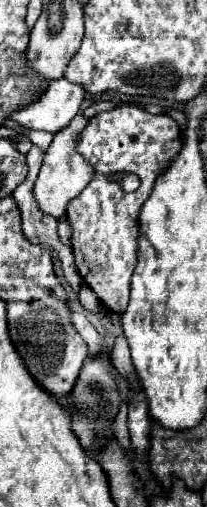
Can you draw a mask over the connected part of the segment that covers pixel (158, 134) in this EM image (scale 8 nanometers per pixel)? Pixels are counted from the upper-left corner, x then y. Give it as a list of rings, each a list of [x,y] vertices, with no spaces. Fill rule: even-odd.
[[[119,105],[113,111],[99,113],[89,119],[77,139],[77,151],[95,169],[89,185],[67,205],[67,223],[73,231],[71,247],[79,275],[95,291],[103,307],[115,315],[123,315],[129,305],[129,281],[137,261],[137,213],[147,201],[155,177],[179,153],[179,125],[169,115],[151,115],[135,105]],[[115,175],[137,175],[141,187],[125,193]]]

